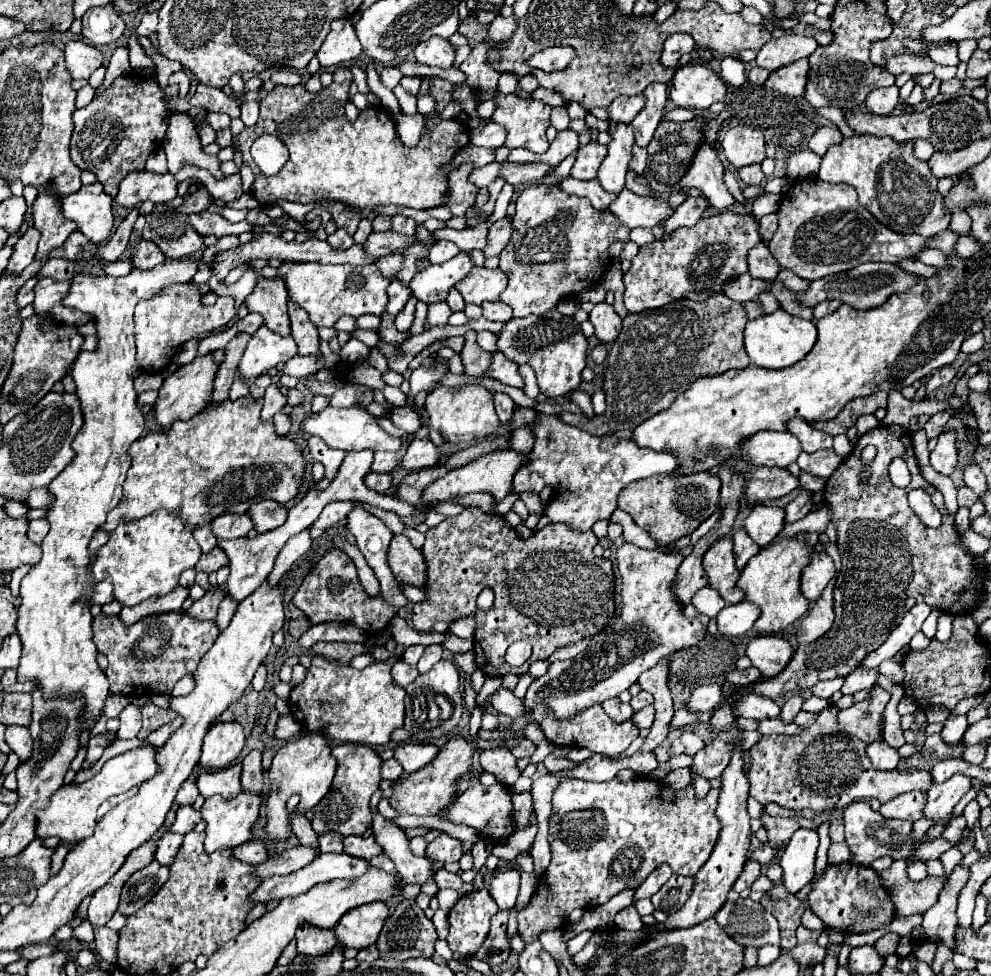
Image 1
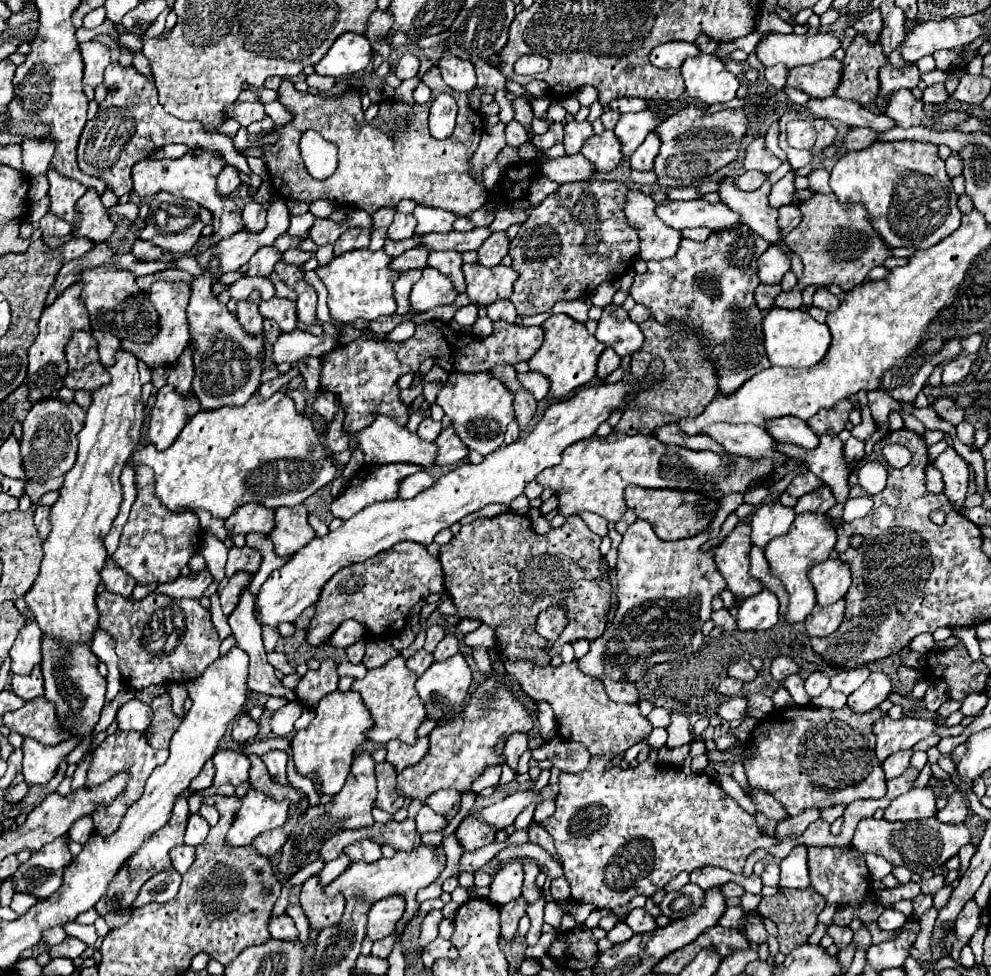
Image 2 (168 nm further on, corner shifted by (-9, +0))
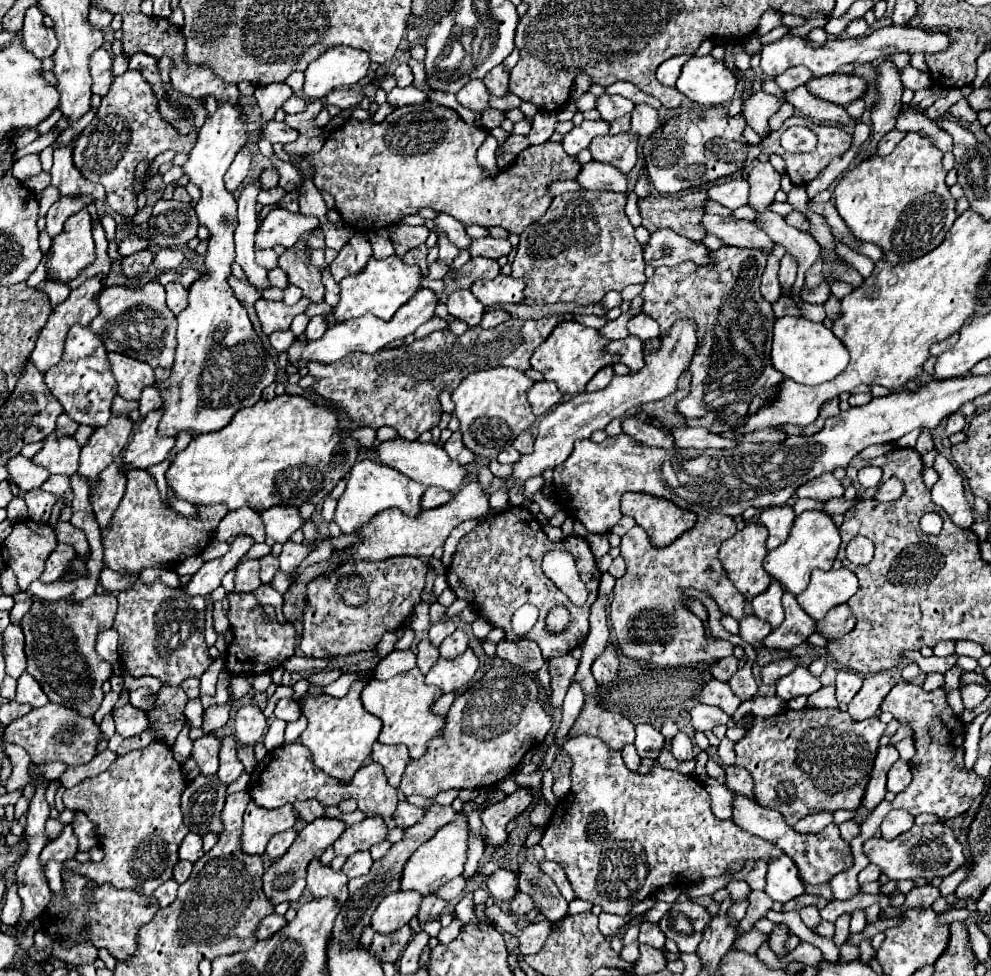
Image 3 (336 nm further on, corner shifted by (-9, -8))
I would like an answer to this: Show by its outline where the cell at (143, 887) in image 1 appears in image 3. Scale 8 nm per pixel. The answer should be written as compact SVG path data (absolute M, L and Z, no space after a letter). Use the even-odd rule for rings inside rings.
M168 879L166 883L162 883L156 891L154 891L154 897L158 899L158 905L160 907L168 907L174 899L176 899L176 891L178 891L178 883L174 879Z

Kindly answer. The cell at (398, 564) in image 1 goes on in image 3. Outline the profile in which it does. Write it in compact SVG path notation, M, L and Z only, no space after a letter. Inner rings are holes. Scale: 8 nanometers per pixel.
M390 557L388 561L342 565L332 577L316 577L308 583L308 605L300 651L306 657L344 657L360 651L374 651L388 631L406 625L412 609L420 603L428 567L416 557Z

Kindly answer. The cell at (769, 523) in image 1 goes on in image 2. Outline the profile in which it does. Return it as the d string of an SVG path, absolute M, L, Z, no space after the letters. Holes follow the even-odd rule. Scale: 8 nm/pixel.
M780 501L762 503L752 515L752 545L766 547L774 537L788 533L794 517L794 509L784 507Z

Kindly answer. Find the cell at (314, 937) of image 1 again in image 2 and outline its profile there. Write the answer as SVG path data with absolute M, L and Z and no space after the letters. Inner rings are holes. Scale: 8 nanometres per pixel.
M312 875L304 881L302 893L300 893L300 905L314 929L324 929L328 925L336 925L340 921L340 915L344 913L344 897L324 897L324 887L320 887L320 881L316 881L318 875Z

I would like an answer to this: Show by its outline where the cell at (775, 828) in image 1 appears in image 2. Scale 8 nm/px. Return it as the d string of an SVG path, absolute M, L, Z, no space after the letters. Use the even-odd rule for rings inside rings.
M752 785L746 789L746 793L750 793L750 797L752 797L756 809L758 809L760 813L764 813L766 817L776 819L776 821L782 821L782 819L788 817L788 815L784 813L784 807L782 807L780 803L776 803L770 793L764 793L762 789L754 789Z

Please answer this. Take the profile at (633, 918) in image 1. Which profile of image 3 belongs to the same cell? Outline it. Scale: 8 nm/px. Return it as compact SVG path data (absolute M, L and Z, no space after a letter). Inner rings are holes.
M640 923L640 935L638 935L638 943L646 943L650 947L664 947L664 933L660 931L660 927L656 923Z

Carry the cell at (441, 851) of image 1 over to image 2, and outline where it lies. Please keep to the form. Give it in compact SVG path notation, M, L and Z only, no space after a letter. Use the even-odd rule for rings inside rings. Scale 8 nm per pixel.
M472 811L466 819L462 819L460 827L456 829L456 835L458 835L458 841L464 847L464 851L474 851L474 849L486 847L488 843L494 841L496 827L476 819L476 815Z

